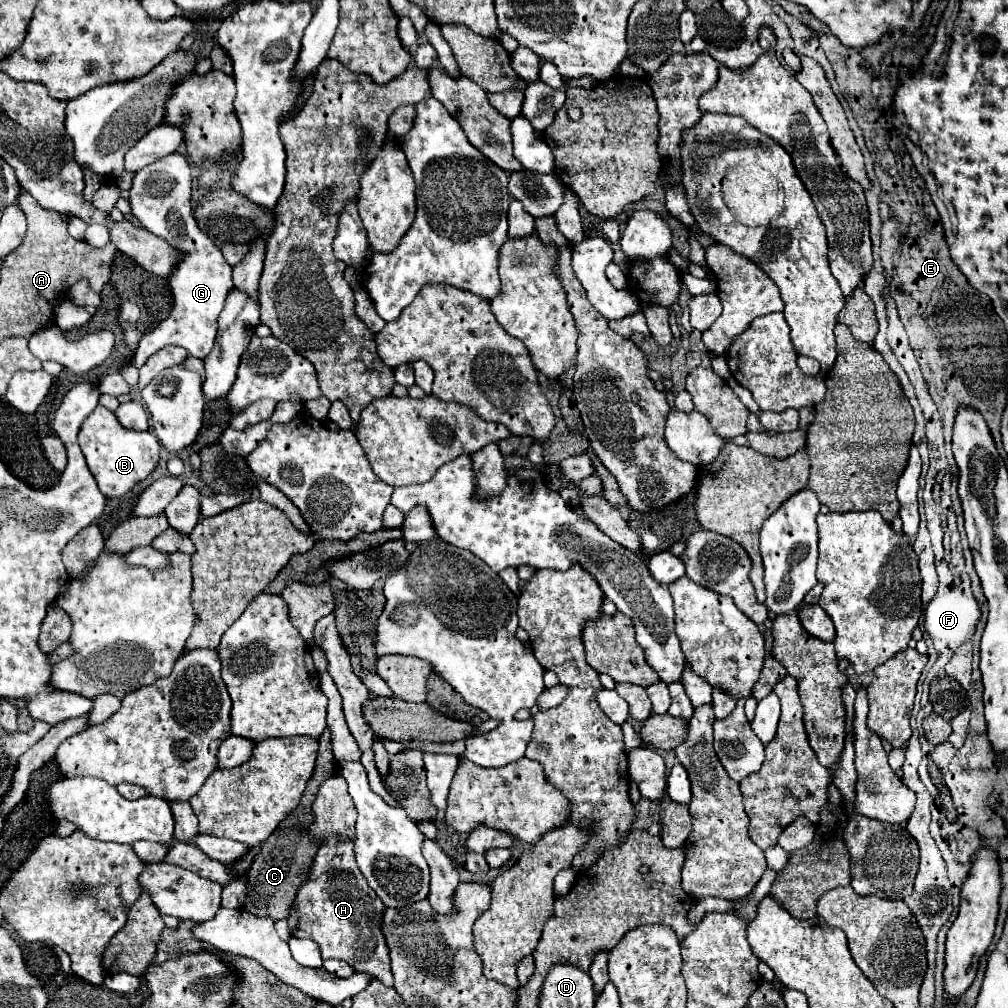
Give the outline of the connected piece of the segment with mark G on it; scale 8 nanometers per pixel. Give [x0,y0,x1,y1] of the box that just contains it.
[128,154,234,368]

